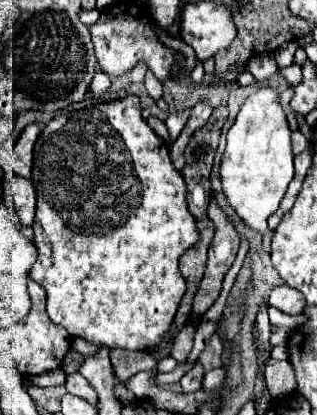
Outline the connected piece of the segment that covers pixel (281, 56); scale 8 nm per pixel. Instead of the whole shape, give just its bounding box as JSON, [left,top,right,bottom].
[275,42,299,68]

